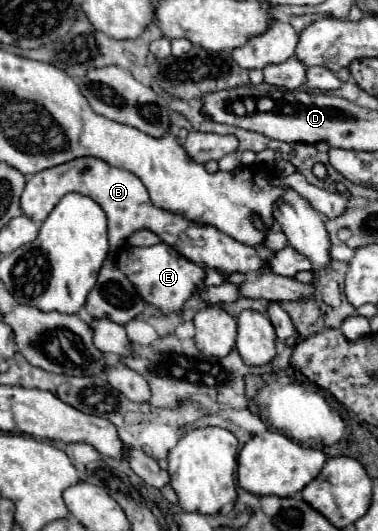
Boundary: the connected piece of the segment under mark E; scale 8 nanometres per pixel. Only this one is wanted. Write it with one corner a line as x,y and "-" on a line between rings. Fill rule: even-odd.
156,243
140,249
126,249
124,257
120,253
118,259
120,259
118,267
126,273
126,277
136,287
136,291
140,291
140,297
148,305
160,309
164,315
180,313
184,309
184,303
198,291
198,287
206,279
206,271
200,265
174,253
174,249
168,247
166,243

